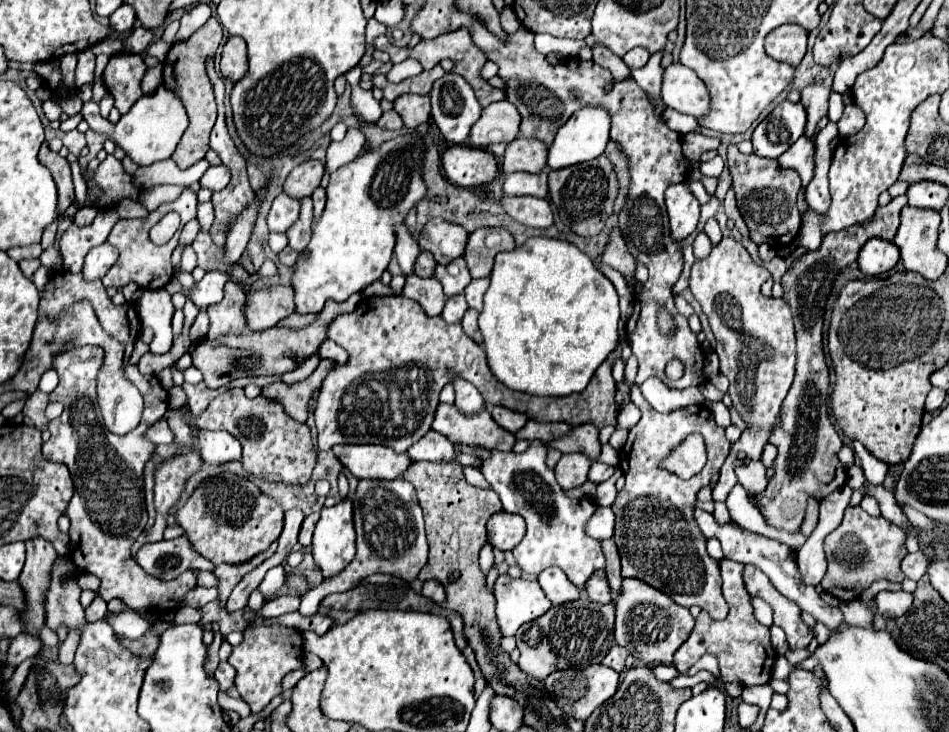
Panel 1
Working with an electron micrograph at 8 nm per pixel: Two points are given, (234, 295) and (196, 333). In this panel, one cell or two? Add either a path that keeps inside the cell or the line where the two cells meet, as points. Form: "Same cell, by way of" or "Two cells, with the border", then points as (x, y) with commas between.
Two cells, with the border (206, 310), (208, 316), (210, 317), (210, 327), (206, 338)

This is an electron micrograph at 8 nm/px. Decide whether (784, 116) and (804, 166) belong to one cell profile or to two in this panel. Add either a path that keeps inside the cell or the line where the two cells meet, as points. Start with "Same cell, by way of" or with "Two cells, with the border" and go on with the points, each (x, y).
Two cells, with the border (778, 159), (799, 137), (805, 134)

